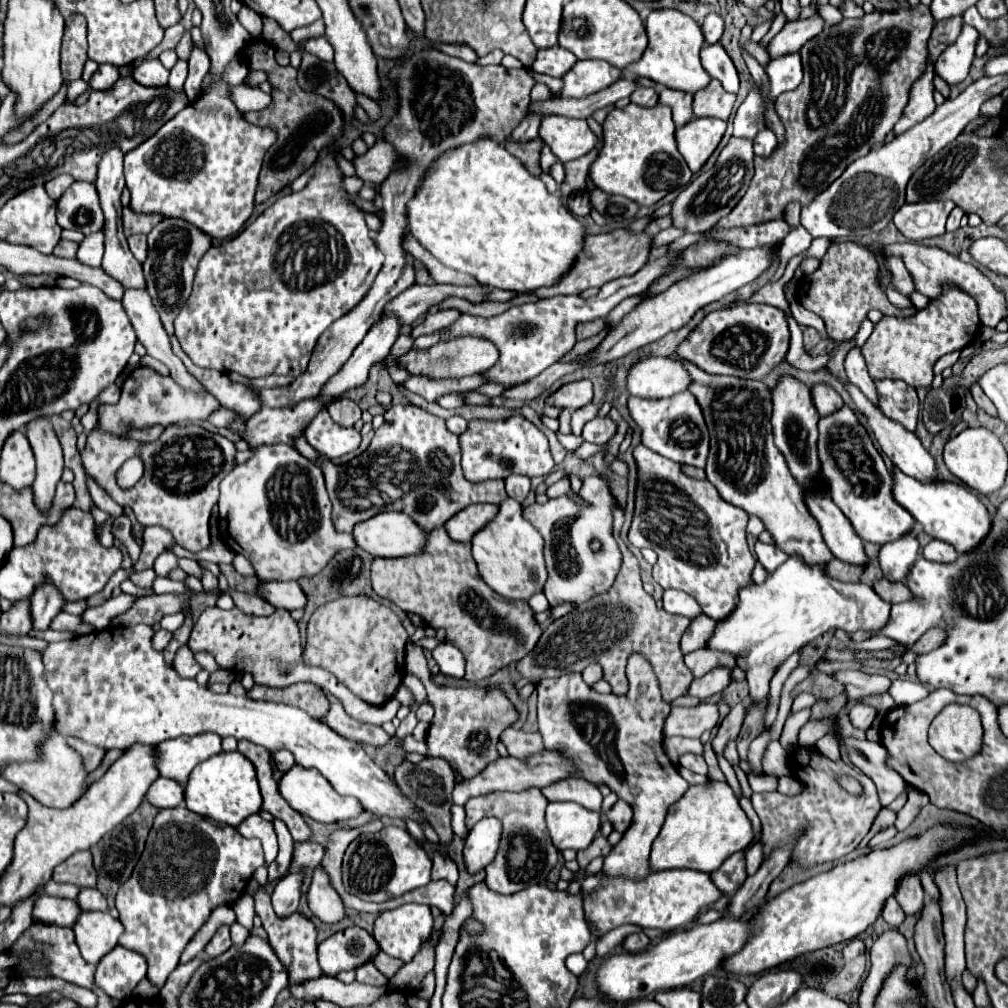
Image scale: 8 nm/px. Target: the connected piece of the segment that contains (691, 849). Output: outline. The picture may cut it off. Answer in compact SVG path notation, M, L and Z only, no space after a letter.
M710 780L700 786L690 786L688 792L676 804L672 804L664 826L652 844L650 868L654 872L672 868L714 872L728 856L744 850L752 838L752 824L740 808L738 798L728 782Z

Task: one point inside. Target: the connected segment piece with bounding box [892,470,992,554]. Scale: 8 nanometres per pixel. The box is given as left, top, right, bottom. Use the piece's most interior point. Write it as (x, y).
(948, 512)

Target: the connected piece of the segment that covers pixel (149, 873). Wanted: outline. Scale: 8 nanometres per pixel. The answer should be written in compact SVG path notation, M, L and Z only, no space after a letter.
M186 806L160 810L148 834L140 862L136 864L130 880L124 882L116 894L116 910L120 912L120 922L124 926L124 934L120 936L118 944L142 952L148 960L148 980L162 988L168 974L180 964L182 950L198 932L198 928L208 920L210 912L220 904L232 906L232 902L244 894L252 872L262 864L264 852L260 840L244 838L232 826L214 826L200 814L190 812Z

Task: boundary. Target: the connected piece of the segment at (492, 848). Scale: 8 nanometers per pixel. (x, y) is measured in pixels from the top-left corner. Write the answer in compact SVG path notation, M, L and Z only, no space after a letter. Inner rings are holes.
M482 818L470 830L464 846L464 860L470 874L476 874L494 860L500 846L500 836L502 824L496 818Z

